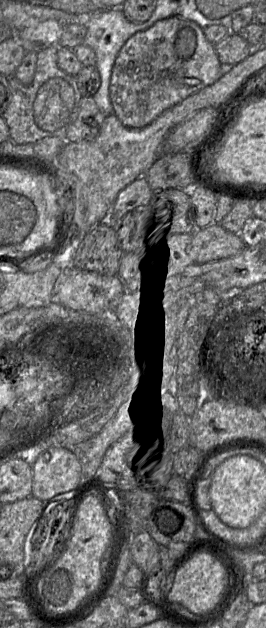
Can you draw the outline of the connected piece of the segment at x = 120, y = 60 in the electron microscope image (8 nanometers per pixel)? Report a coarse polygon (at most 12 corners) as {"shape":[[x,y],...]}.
{"shape":[[158,20],[112,63],[112,113],[144,127],[225,69],[197,23]]}

